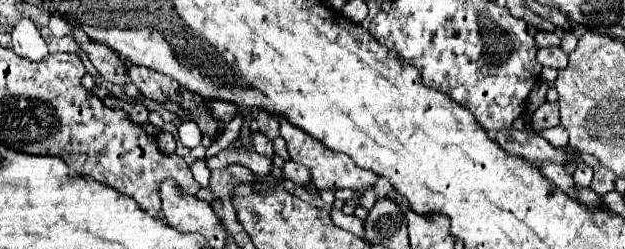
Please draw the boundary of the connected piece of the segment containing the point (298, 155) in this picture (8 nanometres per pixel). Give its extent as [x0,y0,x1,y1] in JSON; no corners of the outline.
[280,116,378,194]

